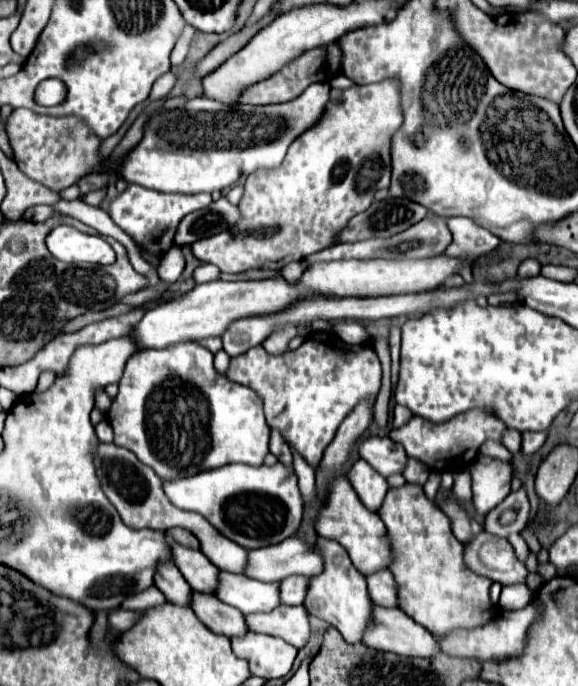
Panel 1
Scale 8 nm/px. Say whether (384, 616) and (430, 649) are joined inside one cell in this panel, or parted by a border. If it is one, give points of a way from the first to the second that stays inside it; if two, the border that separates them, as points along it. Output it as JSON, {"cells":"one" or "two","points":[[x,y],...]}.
{"cells":"one","points":[[406,639]]}

